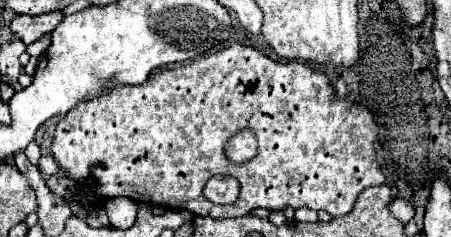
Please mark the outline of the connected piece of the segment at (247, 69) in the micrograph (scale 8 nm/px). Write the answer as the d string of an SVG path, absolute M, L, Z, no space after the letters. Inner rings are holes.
M231 43L227 49L221 49L209 57L201 57L201 59L195 59L193 63L189 65L181 65L181 67L175 67L175 69L165 69L165 71L159 71L155 73L153 77L149 77L143 85L121 85L121 83L113 83L113 85L107 85L105 87L105 93L101 93L99 97L95 99L89 99L89 101L81 101L77 103L55 127L55 141L53 141L53 157L55 161L59 163L59 167L63 171L67 171L67 175L71 179L85 179L95 167L99 167L103 171L103 181L99 181L99 191L103 191L103 197L129 197L137 203L147 203L147 205L161 205L161 207L167 207L167 209L189 209L191 213L195 215L201 215L201 217L213 217L213 219L227 219L227 217L243 217L247 213L251 213L253 209L257 207L265 207L265 209L283 209L283 207L293 207L293 209L301 209L301 207L309 207L309 209L323 209L335 217L341 217L341 215L347 215L359 193L371 185L383 185L387 179L385 179L385 173L381 171L379 163L377 163L377 155L375 155L375 137L377 137L377 123L373 119L373 113L361 105L361 103L355 103L355 101L349 101L347 97L337 97L335 89L331 87L331 81L325 73L309 67L309 65L303 65L299 61L291 61L291 63L277 63L273 59L269 59L267 55L263 55L261 51L253 49L253 47L247 47L247 45L241 45L241 43ZM241 129L251 129L255 135L257 135L257 141L259 141L259 153L257 157L253 157L251 161L243 163L243 165L235 165L227 160L227 157L223 155L223 145L227 143L227 139L231 139L237 131ZM211 175L231 175L235 177L239 183L241 183L241 193L239 193L239 199L231 205L215 205L211 203L205 195L203 195L203 187L205 183L209 181Z

